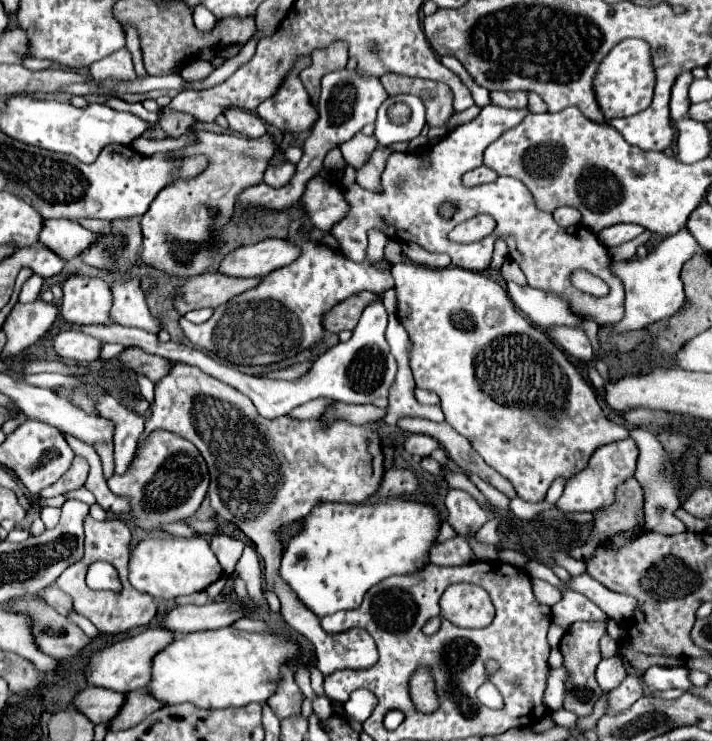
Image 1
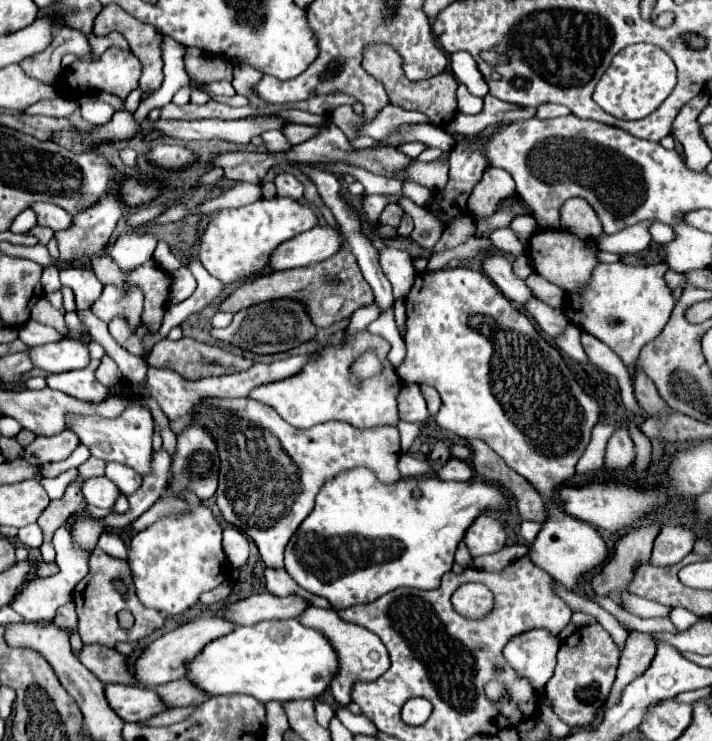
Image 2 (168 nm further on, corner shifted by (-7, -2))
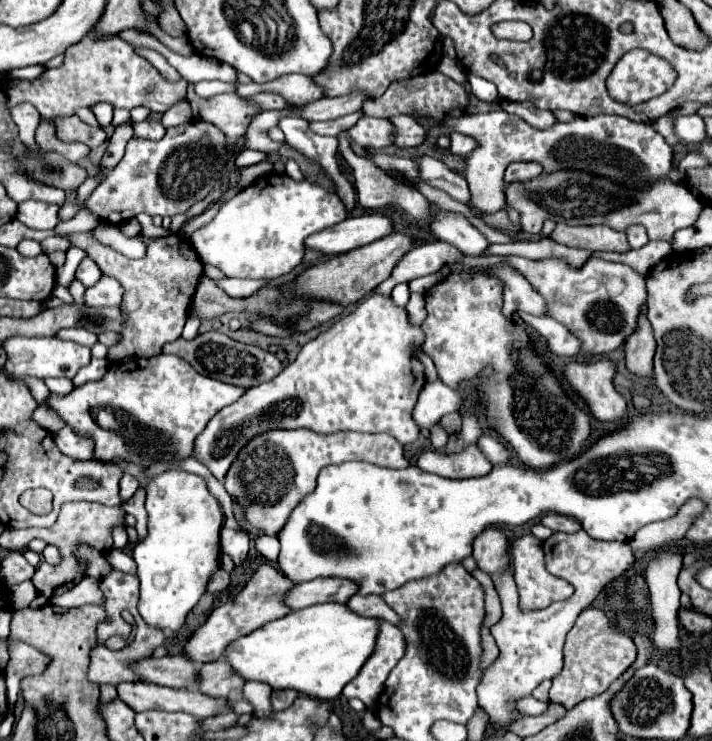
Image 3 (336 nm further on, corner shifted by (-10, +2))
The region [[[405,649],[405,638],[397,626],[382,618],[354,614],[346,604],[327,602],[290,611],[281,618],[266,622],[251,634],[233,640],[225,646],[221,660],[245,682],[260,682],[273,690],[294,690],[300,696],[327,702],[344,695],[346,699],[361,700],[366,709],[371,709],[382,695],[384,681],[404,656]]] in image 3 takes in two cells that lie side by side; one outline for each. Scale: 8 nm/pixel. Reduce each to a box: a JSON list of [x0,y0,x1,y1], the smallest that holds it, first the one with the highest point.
[[221,604,377,702],[341,618,406,709]]

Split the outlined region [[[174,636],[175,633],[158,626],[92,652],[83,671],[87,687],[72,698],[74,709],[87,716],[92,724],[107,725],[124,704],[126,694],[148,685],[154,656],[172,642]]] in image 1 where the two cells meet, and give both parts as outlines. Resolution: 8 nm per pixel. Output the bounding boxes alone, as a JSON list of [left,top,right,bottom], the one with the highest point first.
[[83,626,175,695],[71,687,125,725]]

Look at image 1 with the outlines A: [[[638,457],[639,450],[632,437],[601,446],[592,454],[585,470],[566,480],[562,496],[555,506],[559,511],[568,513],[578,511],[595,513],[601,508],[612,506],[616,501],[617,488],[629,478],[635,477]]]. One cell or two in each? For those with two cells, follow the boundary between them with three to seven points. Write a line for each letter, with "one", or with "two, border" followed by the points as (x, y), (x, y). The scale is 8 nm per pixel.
A: one

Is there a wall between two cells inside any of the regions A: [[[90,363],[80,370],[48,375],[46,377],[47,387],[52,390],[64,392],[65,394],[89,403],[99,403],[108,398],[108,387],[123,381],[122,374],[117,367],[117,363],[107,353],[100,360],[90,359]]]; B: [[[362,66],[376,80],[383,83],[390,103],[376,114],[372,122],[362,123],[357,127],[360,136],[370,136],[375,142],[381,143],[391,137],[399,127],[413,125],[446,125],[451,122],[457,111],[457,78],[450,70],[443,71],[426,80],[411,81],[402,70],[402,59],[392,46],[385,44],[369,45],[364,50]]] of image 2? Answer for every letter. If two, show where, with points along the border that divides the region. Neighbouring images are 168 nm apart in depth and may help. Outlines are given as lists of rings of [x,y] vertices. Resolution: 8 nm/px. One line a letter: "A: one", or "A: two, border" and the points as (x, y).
A: two, border (100, 359), (94, 373), (96, 378), (107, 387)
B: two, border (390, 103), (398, 105), (403, 109), (422, 112), (434, 124)

